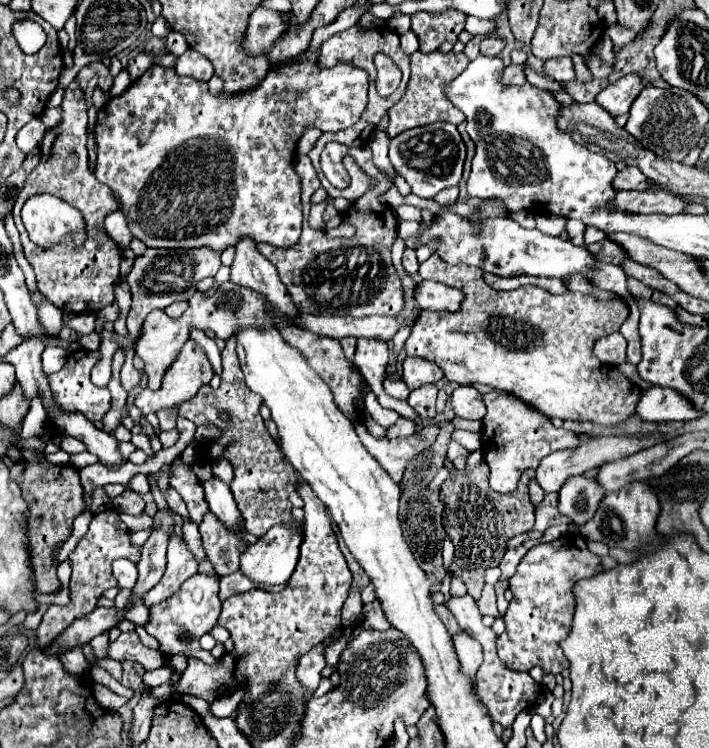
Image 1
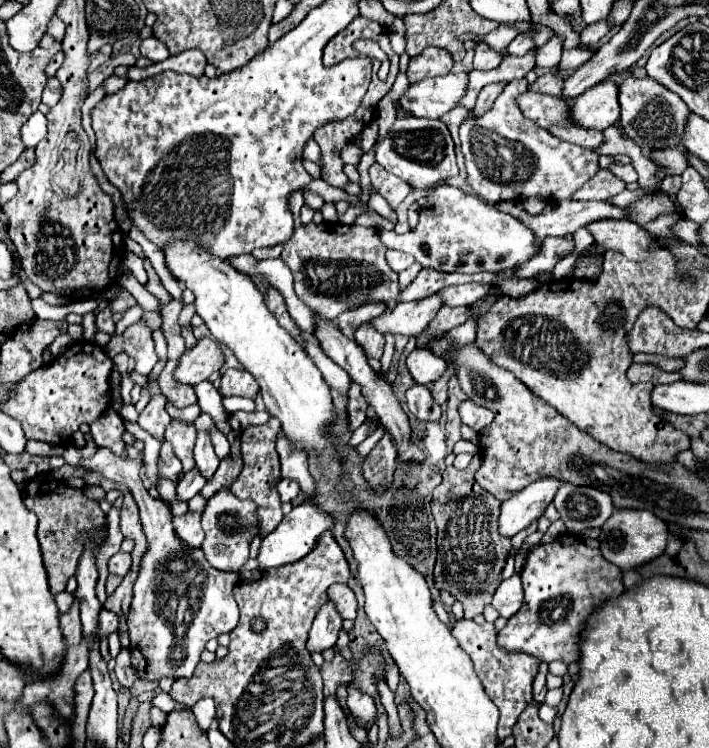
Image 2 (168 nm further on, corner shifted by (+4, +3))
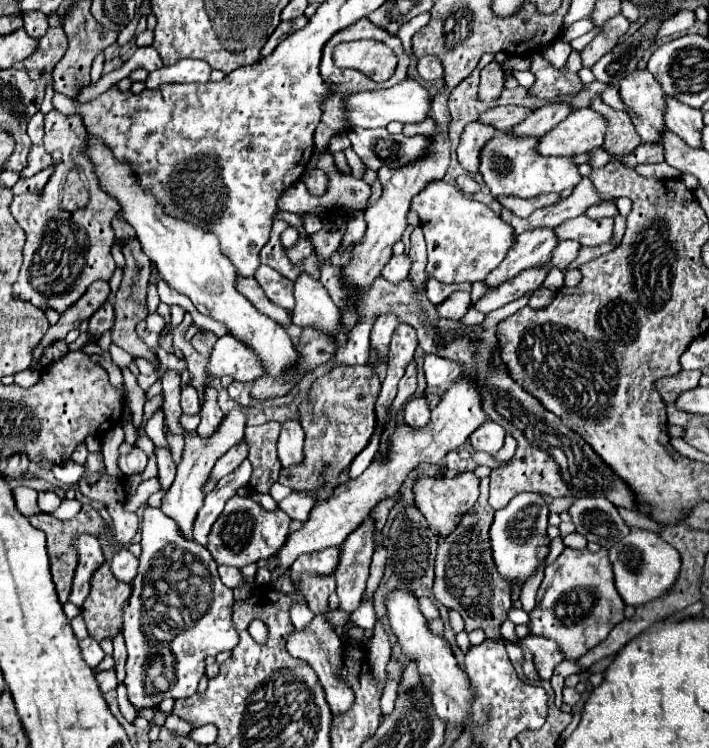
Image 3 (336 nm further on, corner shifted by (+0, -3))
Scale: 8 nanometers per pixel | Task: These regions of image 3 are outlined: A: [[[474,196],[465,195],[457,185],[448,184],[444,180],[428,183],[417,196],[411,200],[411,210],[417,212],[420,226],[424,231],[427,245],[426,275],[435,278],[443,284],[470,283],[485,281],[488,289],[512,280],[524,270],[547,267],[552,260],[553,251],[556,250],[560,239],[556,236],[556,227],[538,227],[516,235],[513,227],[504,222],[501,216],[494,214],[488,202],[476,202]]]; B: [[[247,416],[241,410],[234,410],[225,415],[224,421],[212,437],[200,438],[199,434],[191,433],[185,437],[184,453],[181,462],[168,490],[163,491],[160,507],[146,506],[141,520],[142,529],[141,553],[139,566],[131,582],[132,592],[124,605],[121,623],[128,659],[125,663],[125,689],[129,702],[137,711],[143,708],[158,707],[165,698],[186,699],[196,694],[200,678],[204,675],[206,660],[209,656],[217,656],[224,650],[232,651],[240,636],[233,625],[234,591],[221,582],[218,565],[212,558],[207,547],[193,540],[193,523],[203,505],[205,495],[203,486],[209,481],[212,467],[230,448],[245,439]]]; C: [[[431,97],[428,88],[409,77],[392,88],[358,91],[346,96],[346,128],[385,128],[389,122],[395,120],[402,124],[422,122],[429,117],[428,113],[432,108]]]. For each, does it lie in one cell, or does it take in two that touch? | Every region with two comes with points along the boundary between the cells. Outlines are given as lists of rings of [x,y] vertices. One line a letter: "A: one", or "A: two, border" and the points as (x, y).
A: two, border (517, 235), (515, 243), (503, 260), (485, 280)
B: two, border (159, 508), (175, 522), (179, 531), (185, 537), (192, 539)
C: one

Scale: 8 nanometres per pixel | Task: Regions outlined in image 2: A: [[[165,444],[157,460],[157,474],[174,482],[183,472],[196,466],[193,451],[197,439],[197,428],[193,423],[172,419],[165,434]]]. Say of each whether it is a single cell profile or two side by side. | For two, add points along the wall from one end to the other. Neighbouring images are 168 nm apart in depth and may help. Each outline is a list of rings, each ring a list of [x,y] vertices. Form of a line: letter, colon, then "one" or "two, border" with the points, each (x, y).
A: two, border (165, 444), (167, 443), (171, 447), (171, 450), (180, 461), (183, 471)

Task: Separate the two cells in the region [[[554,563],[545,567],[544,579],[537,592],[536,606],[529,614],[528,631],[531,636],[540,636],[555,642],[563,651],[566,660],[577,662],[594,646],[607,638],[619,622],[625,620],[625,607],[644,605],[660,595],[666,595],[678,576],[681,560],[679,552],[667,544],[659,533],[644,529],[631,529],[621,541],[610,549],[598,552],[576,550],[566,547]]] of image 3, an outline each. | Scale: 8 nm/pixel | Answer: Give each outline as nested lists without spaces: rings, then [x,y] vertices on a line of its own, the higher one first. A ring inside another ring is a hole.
[[[631,529],[621,541],[607,549],[612,563],[615,586],[627,605],[644,605],[660,595],[666,595],[678,576],[681,560],[679,552],[667,544],[659,533],[644,529]]]
[[[566,547],[557,558],[554,563],[545,567],[544,579],[537,592],[536,606],[529,614],[528,634],[555,642],[560,651],[563,651],[566,660],[577,662],[581,656],[604,641],[619,622],[625,620],[627,604],[616,589],[613,567],[608,559],[607,549],[602,548],[598,552],[591,552],[587,549],[576,550]]]

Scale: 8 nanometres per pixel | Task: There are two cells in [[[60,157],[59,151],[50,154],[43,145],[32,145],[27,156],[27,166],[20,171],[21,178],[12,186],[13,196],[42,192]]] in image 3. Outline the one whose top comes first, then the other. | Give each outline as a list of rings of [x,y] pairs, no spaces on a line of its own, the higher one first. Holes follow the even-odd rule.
[[[32,145],[27,156],[27,166],[19,174],[23,178],[32,177],[41,170],[47,170],[52,164],[52,155],[45,150],[43,145]]]
[[[55,151],[52,153],[53,164],[47,170],[41,170],[35,176],[27,177],[27,178],[19,178],[18,182],[12,186],[12,194],[13,196],[19,196],[25,193],[37,193],[42,192],[45,184],[48,182],[52,172],[54,165],[56,165],[57,161],[61,157],[61,153],[59,151]]]

